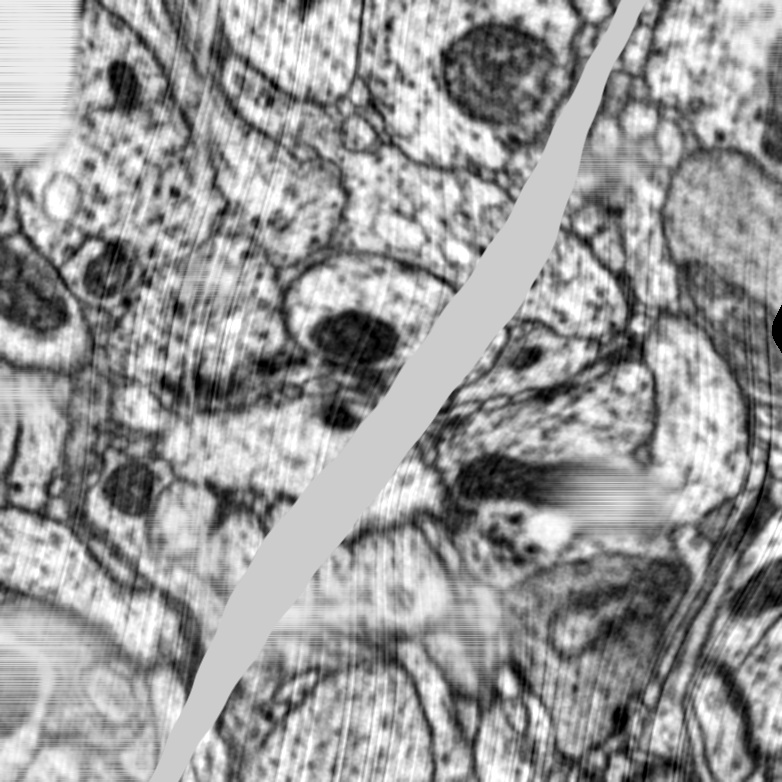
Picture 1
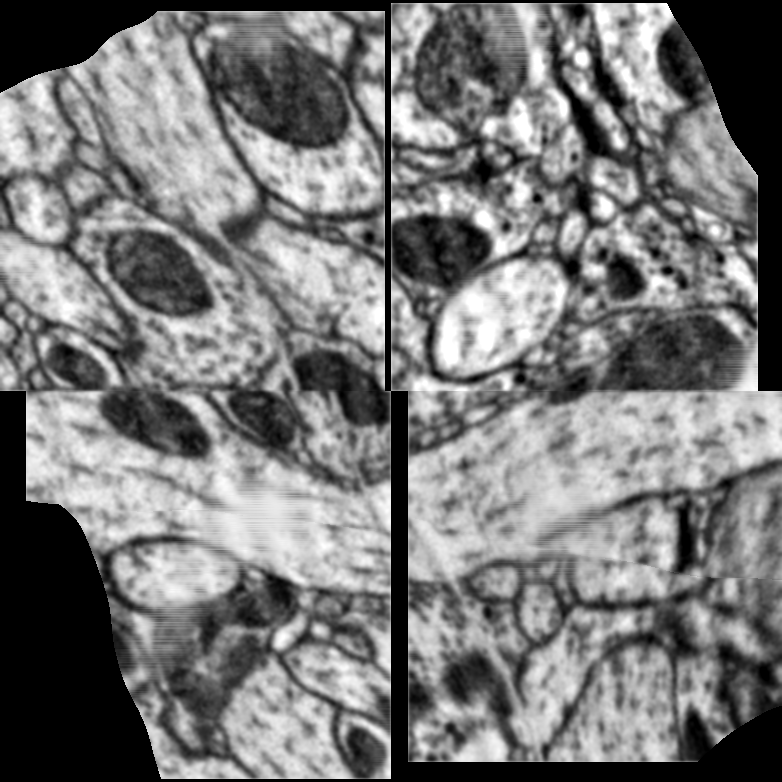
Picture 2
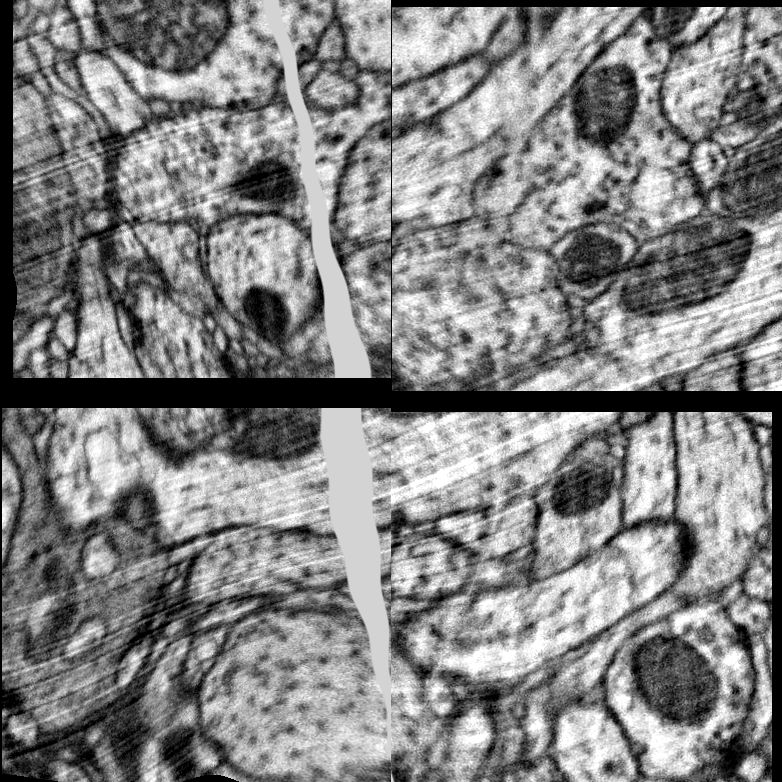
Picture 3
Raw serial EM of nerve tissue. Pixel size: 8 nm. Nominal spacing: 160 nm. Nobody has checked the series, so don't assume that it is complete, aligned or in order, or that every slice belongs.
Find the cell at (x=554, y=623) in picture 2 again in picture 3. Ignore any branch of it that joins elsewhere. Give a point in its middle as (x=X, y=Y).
(x=421, y=568)

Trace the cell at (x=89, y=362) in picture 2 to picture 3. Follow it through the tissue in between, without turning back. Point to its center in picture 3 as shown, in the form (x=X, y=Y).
(x=708, y=163)

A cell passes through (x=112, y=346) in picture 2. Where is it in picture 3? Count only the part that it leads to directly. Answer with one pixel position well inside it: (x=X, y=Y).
(x=697, y=83)

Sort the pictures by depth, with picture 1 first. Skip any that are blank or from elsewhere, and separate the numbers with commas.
1, 3, 2

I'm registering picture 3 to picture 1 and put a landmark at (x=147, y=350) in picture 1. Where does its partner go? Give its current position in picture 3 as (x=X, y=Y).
(x=541, y=330)

